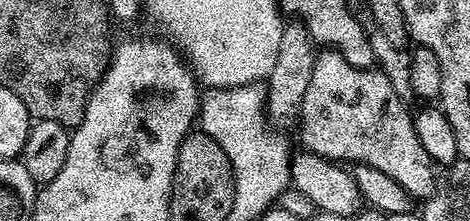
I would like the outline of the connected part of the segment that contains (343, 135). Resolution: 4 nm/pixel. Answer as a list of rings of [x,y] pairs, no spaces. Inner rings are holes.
[[[319,51],[300,113],[301,147],[335,162],[350,160],[376,166],[388,178],[396,178],[410,196],[428,198],[436,187],[436,165],[420,146],[414,116],[406,108],[409,107],[394,93],[392,82],[377,67],[357,68],[338,51]]]

